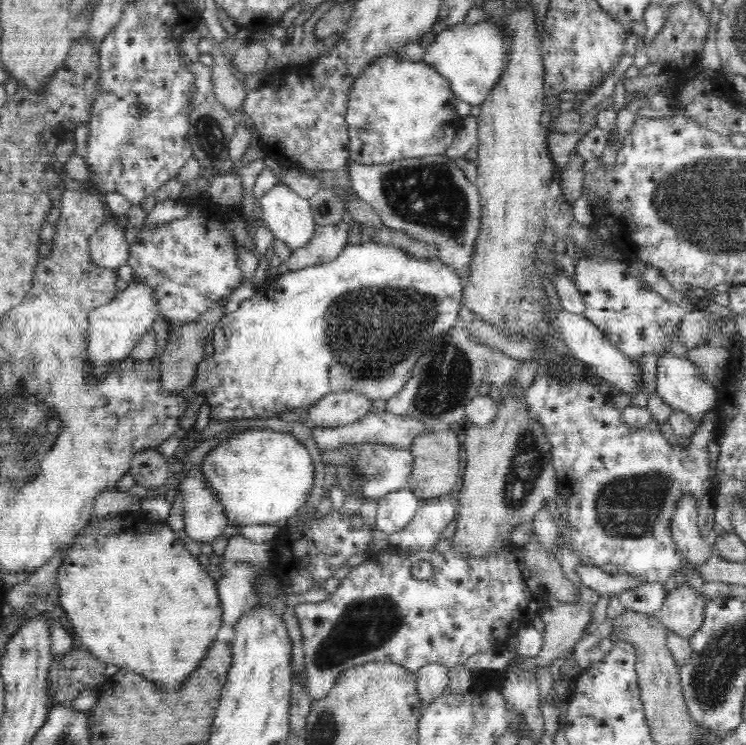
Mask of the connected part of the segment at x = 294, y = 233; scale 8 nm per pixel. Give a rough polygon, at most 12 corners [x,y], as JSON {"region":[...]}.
{"region":[[282,182],[263,195],[263,222],[291,249],[317,227],[309,201]]}

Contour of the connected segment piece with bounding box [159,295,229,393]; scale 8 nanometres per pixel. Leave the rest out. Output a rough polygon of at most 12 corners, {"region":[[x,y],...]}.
{"region":[[229,295],[175,326],[159,357],[166,393],[189,391]]}

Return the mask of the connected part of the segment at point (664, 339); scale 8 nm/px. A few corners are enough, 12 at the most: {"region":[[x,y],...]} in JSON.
{"region":[[580,254],[584,314],[638,359],[664,353],[692,307],[628,262]]}

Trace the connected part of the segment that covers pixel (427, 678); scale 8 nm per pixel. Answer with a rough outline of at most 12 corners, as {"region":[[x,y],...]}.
{"region":[[428,664],[416,676],[422,706],[448,690],[448,670]]}

